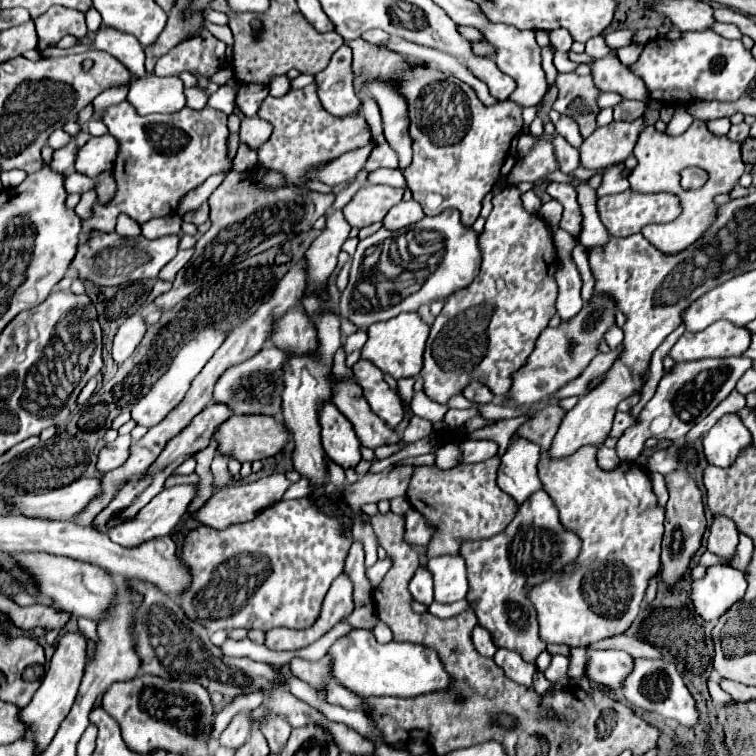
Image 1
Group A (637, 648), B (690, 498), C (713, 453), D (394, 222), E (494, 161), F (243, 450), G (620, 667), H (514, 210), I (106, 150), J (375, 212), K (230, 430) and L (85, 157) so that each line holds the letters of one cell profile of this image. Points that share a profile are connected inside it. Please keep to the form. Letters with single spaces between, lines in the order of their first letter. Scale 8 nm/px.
A
B
C
D
E
F K
G
H
I L
J

